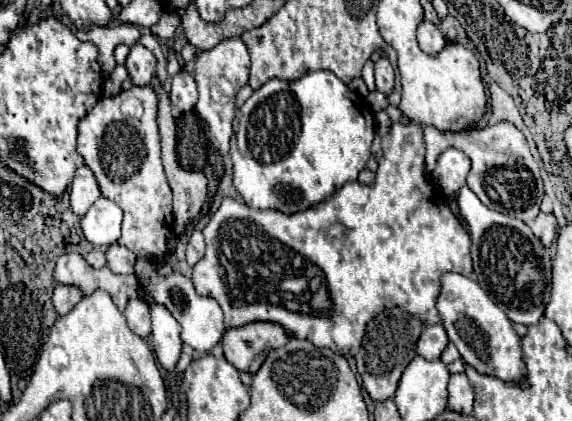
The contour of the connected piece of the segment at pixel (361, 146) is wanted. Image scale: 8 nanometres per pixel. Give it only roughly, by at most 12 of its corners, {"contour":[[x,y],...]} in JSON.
{"contour":[[332,72],[240,108],[234,188],[298,214],[354,182],[374,114]]}

